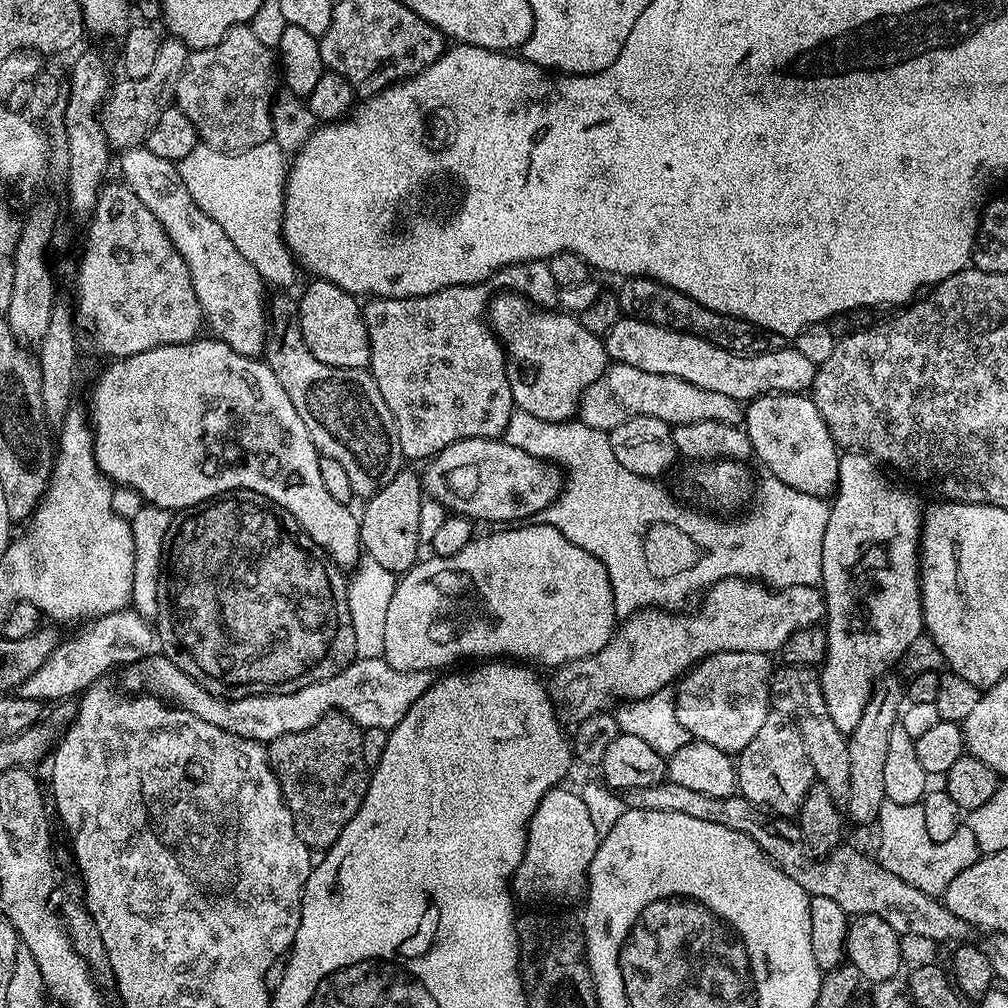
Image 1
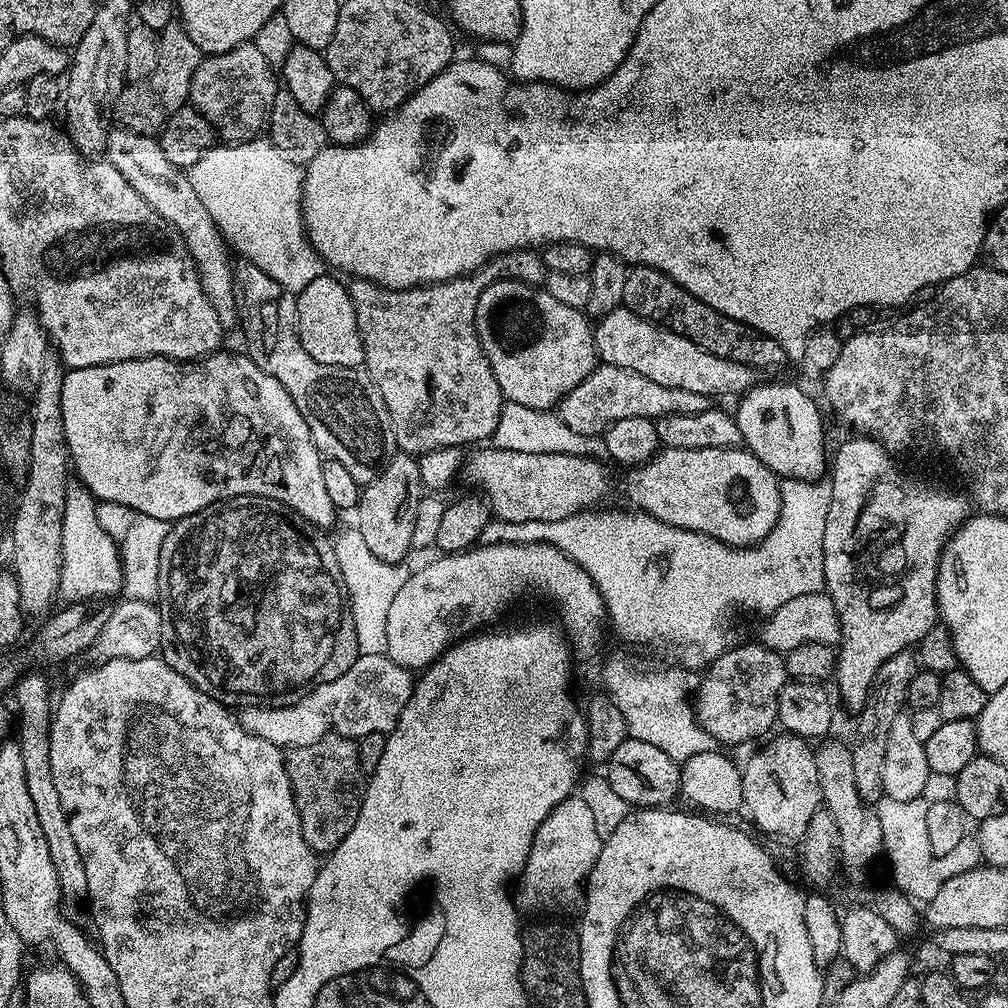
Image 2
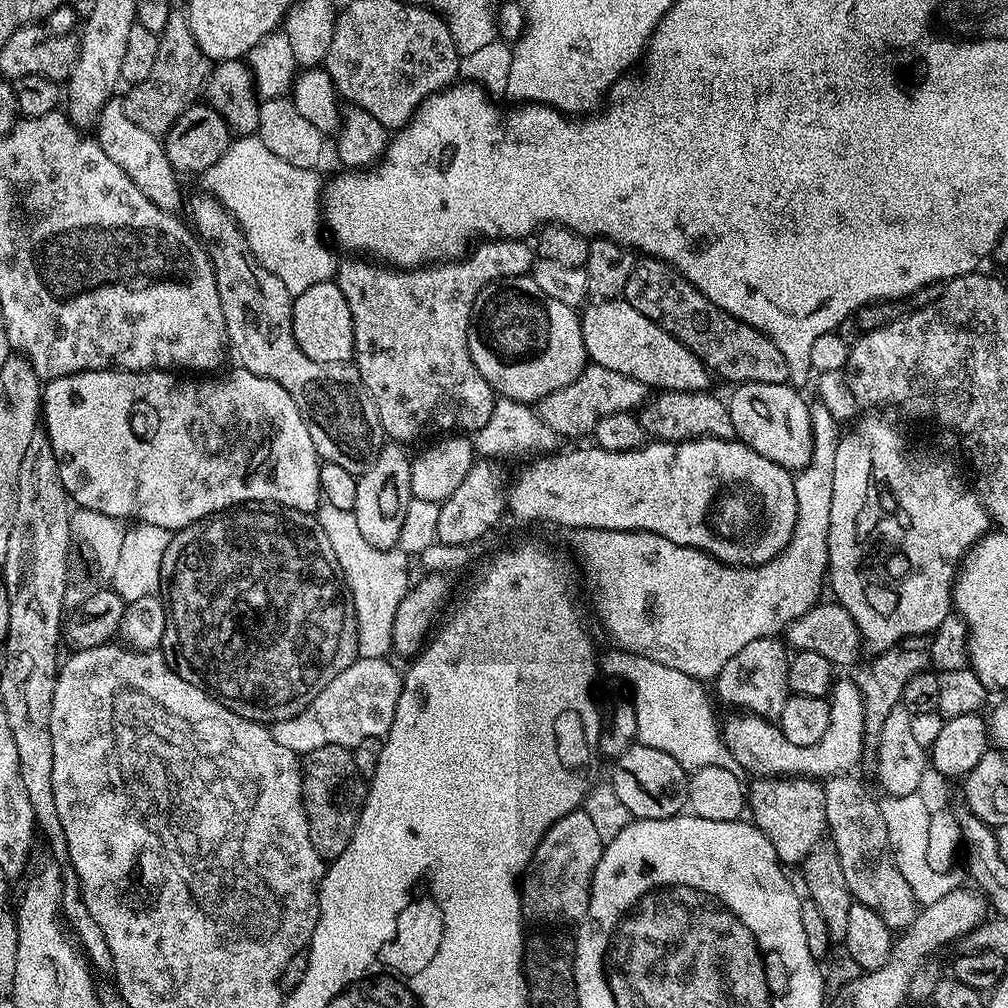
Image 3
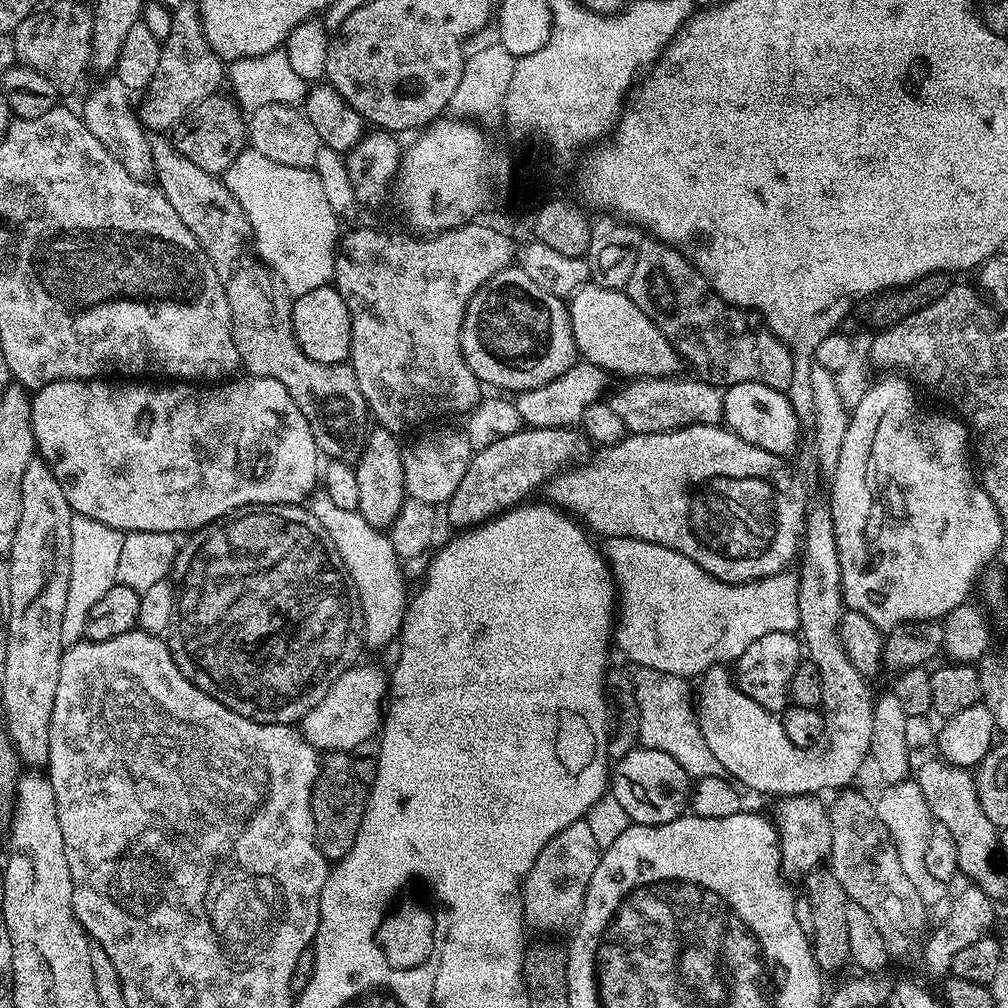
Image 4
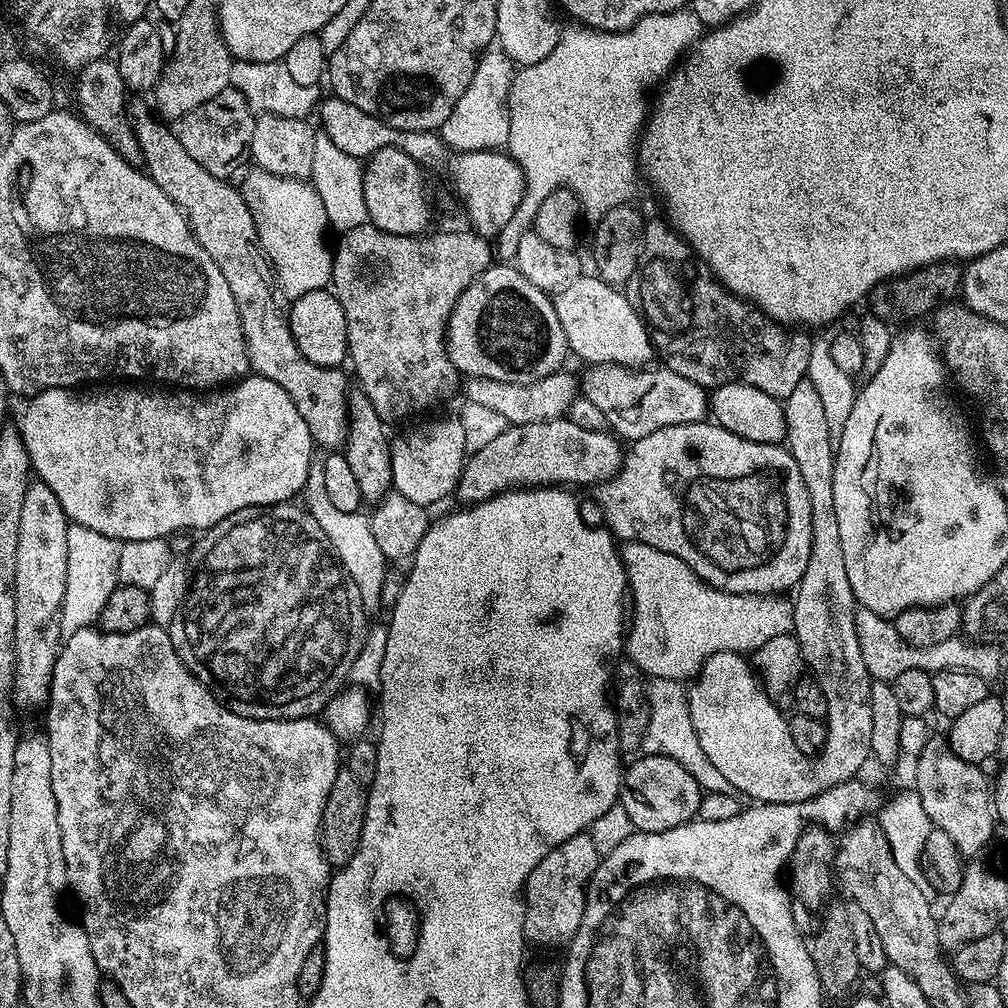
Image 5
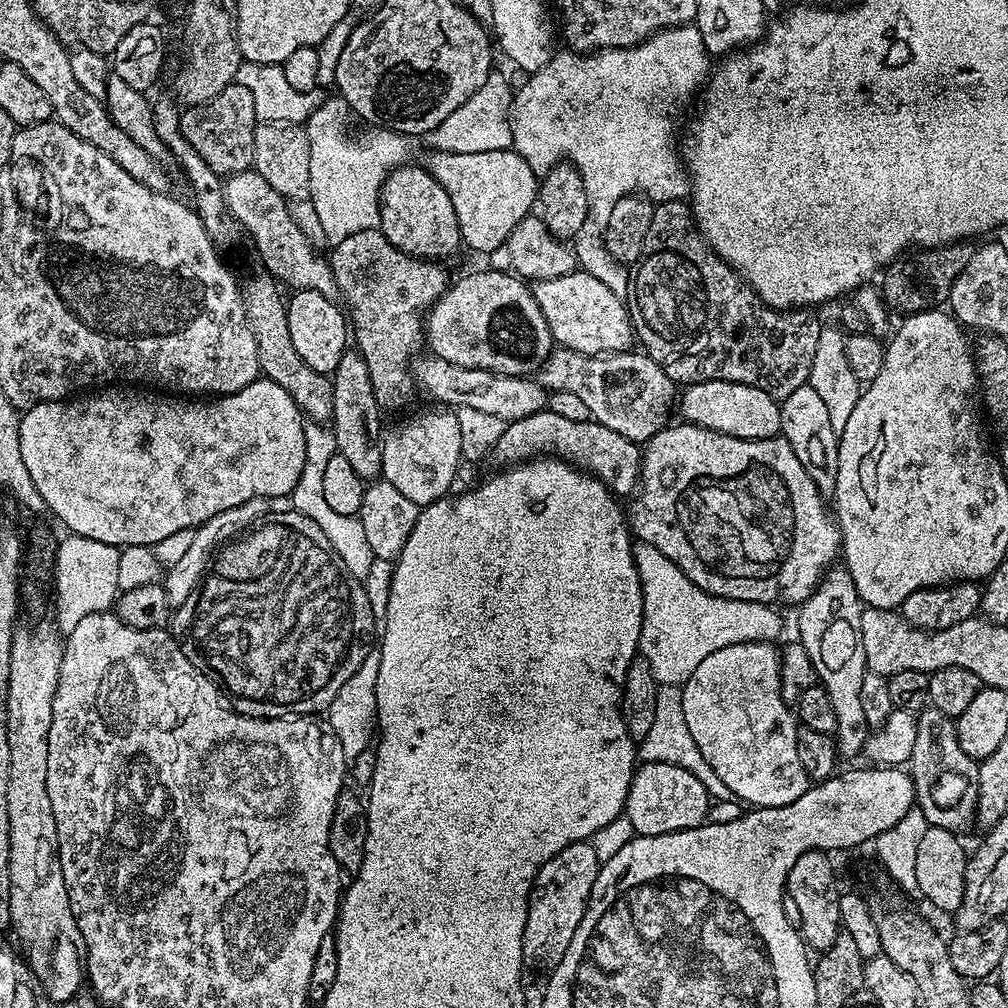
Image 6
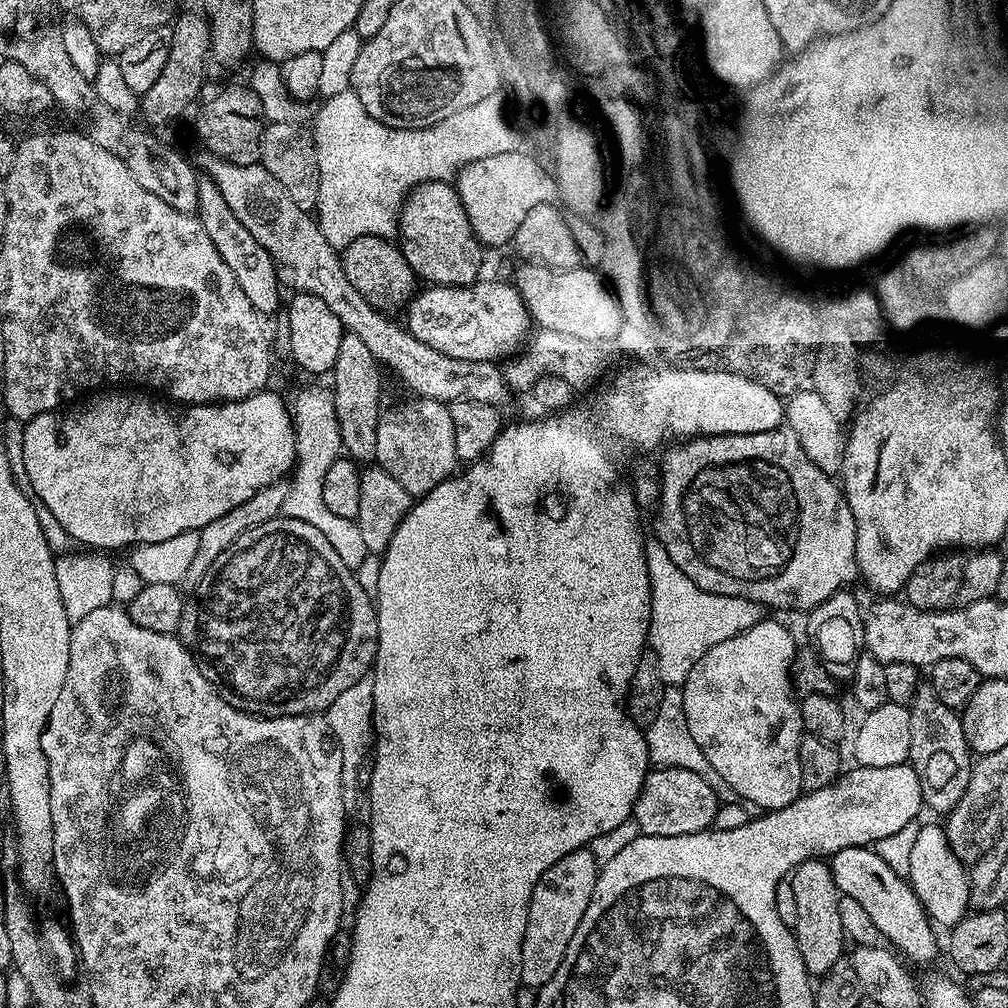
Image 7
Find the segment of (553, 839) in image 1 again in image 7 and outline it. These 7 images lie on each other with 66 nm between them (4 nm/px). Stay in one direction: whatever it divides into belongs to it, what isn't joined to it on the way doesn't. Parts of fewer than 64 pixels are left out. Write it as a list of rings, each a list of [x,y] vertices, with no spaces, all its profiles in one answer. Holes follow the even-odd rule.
[[[578,848],[566,854],[566,858],[558,858],[558,862],[538,878],[530,898],[526,934],[522,938],[520,983],[523,987],[539,990],[554,978],[554,974],[558,974],[558,966],[562,966],[562,958],[566,958],[570,938],[574,938],[586,914],[586,906],[590,906],[592,901],[597,875],[594,854],[588,848]]]

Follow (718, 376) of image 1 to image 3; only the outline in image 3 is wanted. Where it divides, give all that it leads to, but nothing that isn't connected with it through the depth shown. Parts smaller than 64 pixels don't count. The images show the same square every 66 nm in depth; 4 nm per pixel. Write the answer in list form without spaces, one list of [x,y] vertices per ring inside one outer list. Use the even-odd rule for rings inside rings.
[[[623,298],[615,300],[596,300],[589,303],[583,309],[580,316],[580,325],[582,326],[582,338],[588,351],[588,359],[593,364],[602,366],[606,370],[618,370],[618,374],[626,374],[638,382],[642,382],[649,390],[659,390],[661,392],[707,392],[710,385],[710,373],[708,367],[698,359],[678,338],[666,334],[646,314],[634,310],[628,301]]]

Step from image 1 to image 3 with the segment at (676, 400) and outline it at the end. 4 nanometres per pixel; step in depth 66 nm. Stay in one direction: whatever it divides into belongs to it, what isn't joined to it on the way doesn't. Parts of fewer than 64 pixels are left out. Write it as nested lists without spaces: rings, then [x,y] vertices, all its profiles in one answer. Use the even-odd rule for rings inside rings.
[[[589,363],[588,367],[570,382],[570,386],[562,386],[562,390],[554,390],[538,405],[542,422],[550,426],[557,437],[584,436],[595,433],[596,423],[606,414],[619,412],[635,413],[649,399],[650,390],[642,382],[630,378],[626,374],[618,374],[618,370],[606,370],[602,366]]]

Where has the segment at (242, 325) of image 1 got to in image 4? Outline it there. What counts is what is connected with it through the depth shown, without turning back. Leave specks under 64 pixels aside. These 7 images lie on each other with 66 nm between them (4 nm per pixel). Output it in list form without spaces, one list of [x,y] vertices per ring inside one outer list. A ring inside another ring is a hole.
[[[115,74],[105,75],[101,80],[104,81],[94,85],[84,100],[82,119],[86,130],[90,130],[90,134],[94,134],[98,142],[102,142],[102,146],[106,146],[106,150],[115,160],[122,162],[126,174],[147,181],[153,175],[149,133],[140,123],[137,109],[134,107],[133,93],[129,92],[126,86],[122,86]]]

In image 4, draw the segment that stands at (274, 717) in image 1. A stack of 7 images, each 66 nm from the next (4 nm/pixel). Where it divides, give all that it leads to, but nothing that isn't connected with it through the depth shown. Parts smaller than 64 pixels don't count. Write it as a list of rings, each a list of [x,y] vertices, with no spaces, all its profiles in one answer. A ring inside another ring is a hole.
[[[347,668],[326,690],[326,698],[299,721],[298,728],[305,740],[317,750],[351,753],[358,742],[373,739],[382,727],[382,705],[385,703],[389,681],[376,668]]]

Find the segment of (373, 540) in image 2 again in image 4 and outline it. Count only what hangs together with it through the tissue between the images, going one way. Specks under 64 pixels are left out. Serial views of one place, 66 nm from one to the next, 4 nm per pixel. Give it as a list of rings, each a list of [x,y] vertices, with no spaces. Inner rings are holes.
[[[379,426],[373,427],[365,437],[364,450],[354,466],[358,481],[359,506],[357,511],[372,527],[381,530],[391,526],[406,499],[403,447],[398,444],[397,440],[399,439],[395,433],[388,432]]]

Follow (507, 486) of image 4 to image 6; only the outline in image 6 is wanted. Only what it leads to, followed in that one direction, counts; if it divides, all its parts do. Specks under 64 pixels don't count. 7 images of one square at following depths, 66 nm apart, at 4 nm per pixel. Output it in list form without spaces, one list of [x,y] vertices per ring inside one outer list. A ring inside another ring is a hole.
[[[550,410],[535,412],[526,418],[511,421],[490,452],[491,459],[496,459],[500,466],[515,466],[541,454],[555,454],[573,468],[579,468],[587,475],[596,477],[603,484],[607,484],[608,491],[617,497],[631,497],[637,491],[642,463],[641,445],[618,434],[618,430],[602,426],[594,419],[574,422]]]

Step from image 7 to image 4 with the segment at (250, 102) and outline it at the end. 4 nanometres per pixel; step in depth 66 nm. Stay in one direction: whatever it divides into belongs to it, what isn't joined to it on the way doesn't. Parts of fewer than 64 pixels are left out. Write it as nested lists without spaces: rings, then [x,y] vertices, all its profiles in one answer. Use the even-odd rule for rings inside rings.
[[[223,94],[208,96],[198,106],[191,108],[171,133],[170,139],[175,144],[182,158],[190,158],[194,166],[202,166],[211,176],[220,176],[242,154],[249,143],[249,121],[235,99],[227,100]]]

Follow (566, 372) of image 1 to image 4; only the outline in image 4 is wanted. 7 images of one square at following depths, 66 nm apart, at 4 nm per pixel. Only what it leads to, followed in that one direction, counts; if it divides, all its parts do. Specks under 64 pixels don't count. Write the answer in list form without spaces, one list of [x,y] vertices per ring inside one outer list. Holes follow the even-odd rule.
[[[519,266],[494,274],[474,294],[462,322],[460,345],[466,366],[474,370],[481,385],[501,388],[504,394],[546,386],[578,360],[567,303],[546,294]]]

